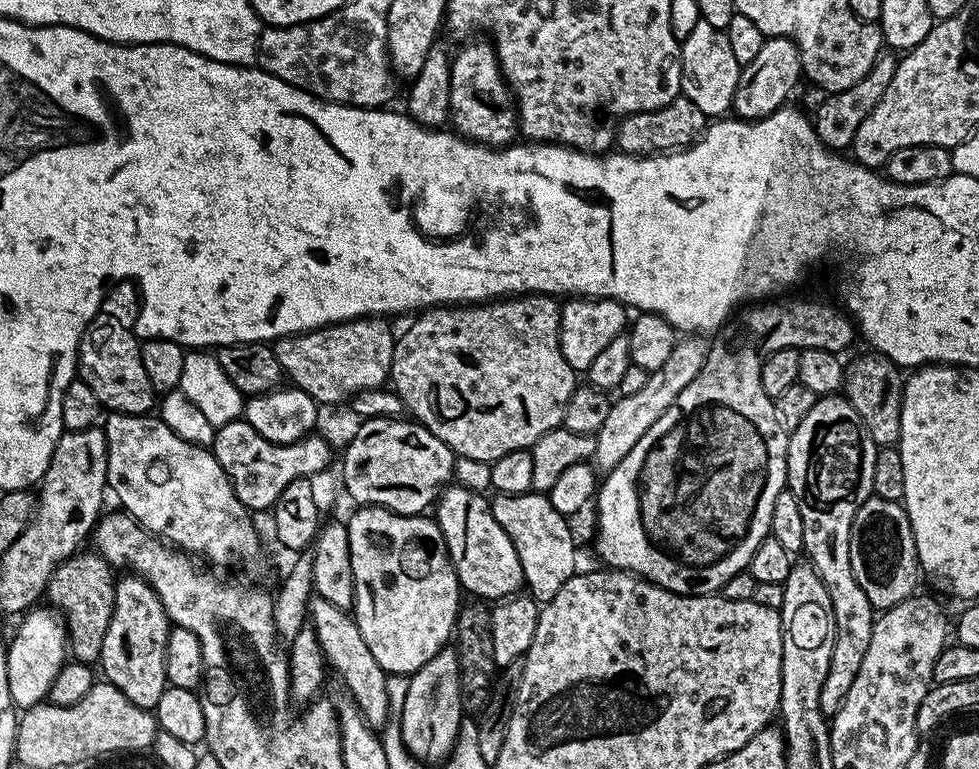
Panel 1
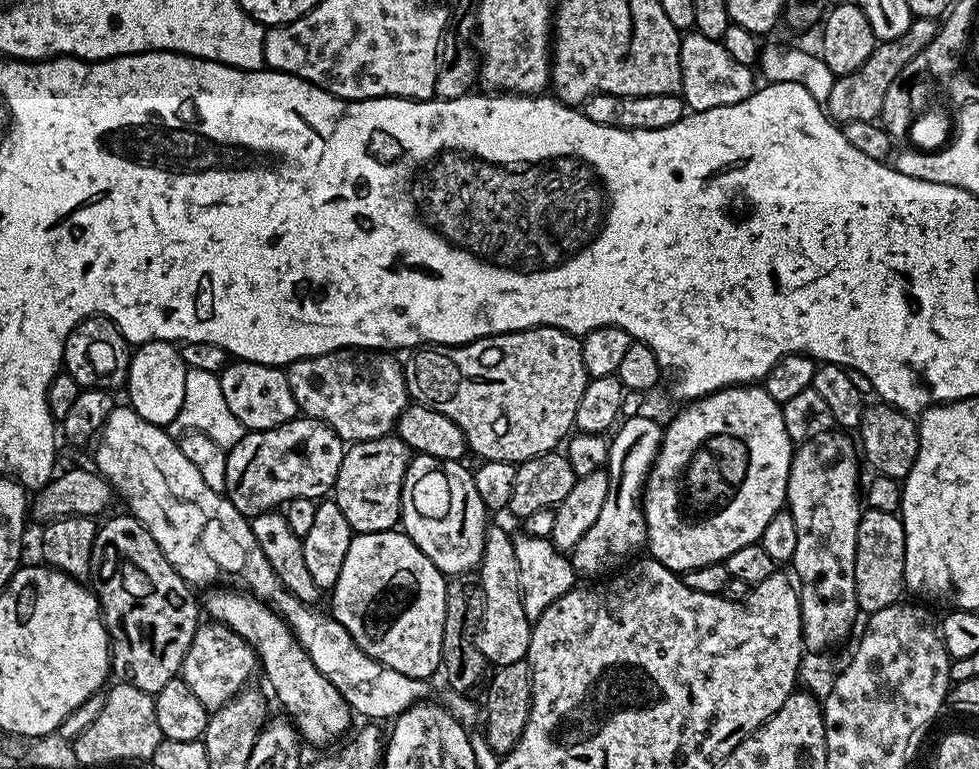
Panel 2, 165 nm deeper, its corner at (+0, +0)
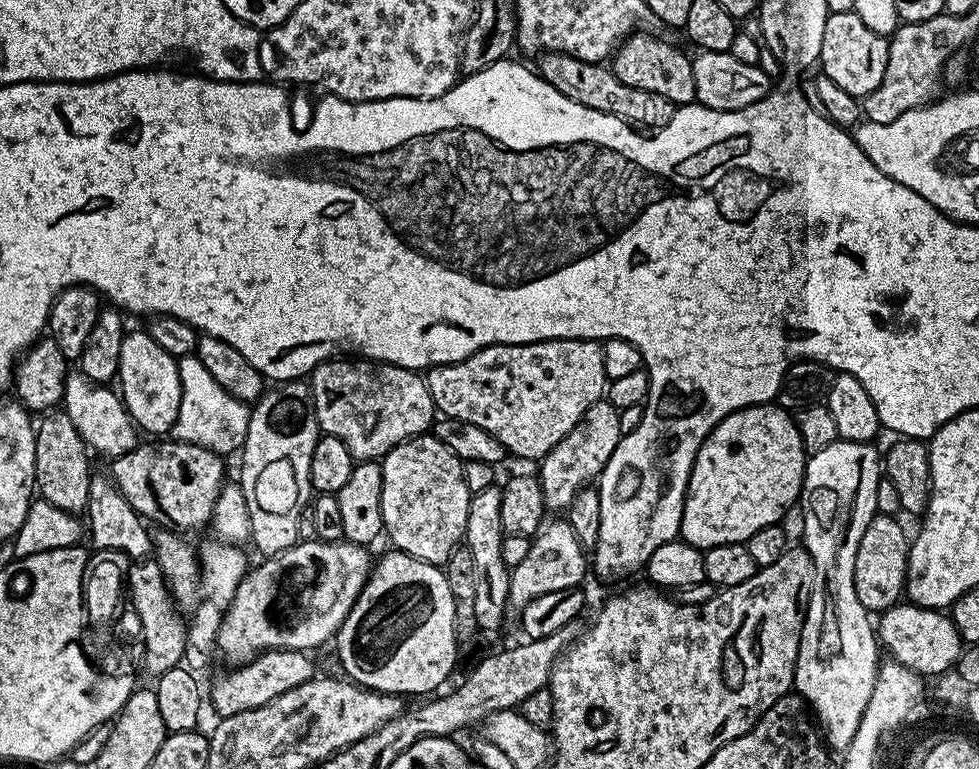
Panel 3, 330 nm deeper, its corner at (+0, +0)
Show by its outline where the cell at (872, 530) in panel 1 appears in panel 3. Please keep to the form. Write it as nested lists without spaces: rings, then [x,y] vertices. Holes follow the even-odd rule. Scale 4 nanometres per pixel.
[[[873,516],[870,526],[866,526],[866,534],[862,534],[862,542],[858,542],[858,558],[854,561],[854,590],[858,594],[858,602],[862,602],[862,606],[872,614],[885,612],[901,603],[906,592],[910,536],[904,533],[898,521],[896,516]]]

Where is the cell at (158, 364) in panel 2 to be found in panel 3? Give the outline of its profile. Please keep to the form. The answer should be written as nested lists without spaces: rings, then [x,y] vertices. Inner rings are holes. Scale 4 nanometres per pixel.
[[[146,330],[127,331],[119,355],[118,390],[129,416],[137,427],[164,436],[171,433],[181,409],[181,376],[177,359],[150,338]]]

